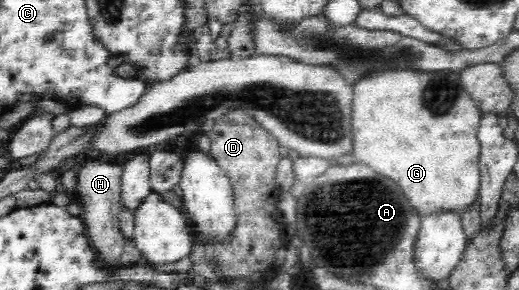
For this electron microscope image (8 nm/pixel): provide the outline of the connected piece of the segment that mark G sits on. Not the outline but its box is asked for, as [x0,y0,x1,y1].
[351,70,483,219]

